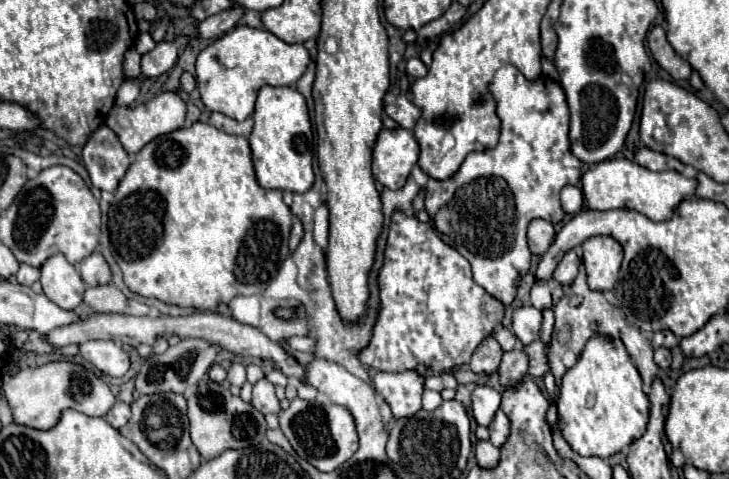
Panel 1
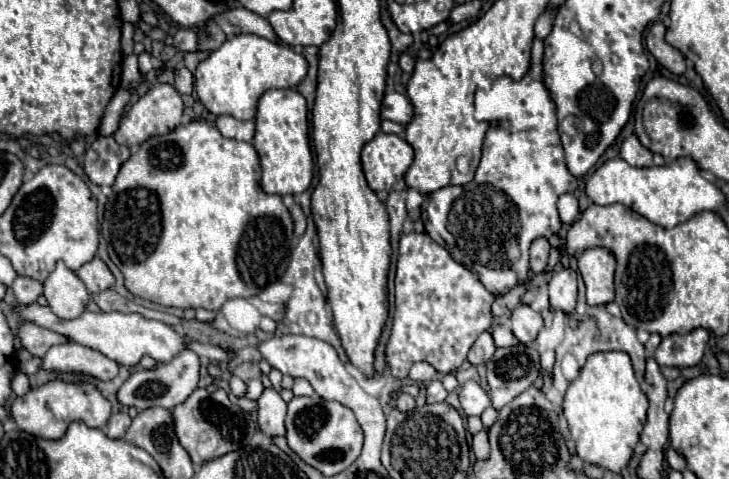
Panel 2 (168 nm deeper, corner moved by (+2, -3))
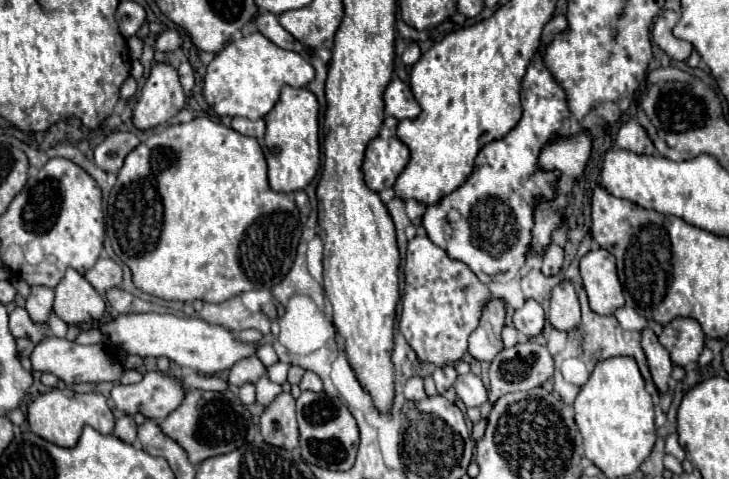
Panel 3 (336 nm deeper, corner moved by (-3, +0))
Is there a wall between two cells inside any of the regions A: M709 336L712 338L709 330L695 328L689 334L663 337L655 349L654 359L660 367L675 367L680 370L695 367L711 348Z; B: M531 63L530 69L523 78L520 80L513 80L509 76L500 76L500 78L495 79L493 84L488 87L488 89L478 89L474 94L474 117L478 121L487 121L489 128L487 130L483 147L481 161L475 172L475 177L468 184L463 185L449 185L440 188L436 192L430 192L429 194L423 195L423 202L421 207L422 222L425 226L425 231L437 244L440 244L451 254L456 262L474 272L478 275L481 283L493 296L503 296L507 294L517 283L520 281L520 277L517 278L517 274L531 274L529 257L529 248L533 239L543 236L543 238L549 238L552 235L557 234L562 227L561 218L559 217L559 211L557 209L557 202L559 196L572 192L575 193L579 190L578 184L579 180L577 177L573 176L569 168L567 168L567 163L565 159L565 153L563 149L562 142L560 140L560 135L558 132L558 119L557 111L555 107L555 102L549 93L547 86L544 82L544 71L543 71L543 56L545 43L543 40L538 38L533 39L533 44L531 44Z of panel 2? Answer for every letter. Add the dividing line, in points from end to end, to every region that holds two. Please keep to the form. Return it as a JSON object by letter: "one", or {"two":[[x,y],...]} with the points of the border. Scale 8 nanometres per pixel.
{"A":"one","B":"one"}

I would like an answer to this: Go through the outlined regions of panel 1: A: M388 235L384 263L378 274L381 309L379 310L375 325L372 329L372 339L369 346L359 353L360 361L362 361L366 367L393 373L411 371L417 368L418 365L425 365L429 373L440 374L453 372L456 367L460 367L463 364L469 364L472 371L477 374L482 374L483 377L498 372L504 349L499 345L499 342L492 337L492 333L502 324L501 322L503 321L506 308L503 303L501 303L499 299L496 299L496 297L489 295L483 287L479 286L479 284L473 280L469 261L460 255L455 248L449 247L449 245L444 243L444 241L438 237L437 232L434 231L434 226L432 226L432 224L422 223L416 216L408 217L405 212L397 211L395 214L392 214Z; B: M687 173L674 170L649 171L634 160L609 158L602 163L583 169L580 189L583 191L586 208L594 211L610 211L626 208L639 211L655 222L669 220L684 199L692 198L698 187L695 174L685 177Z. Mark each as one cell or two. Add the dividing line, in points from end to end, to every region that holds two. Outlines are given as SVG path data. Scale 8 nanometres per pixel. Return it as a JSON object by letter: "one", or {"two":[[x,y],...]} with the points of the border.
{"A":{"two":[[491,335],[489,334],[474,349],[468,363]]},"B":"one"}

